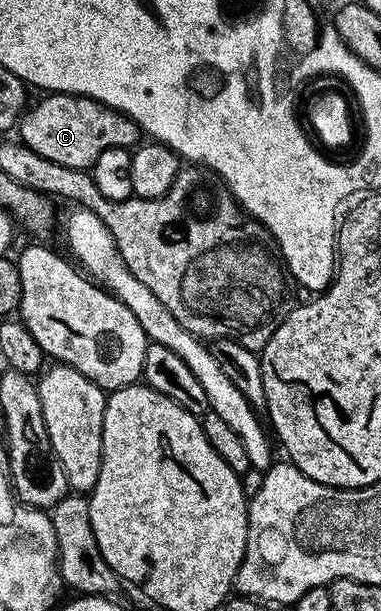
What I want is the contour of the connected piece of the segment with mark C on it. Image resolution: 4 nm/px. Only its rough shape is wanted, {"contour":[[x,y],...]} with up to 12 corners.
{"contour":[[46,93],[21,115],[20,141],[88,171],[103,152],[142,141],[127,114]]}

